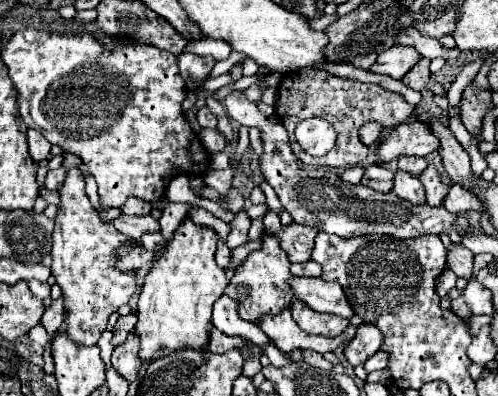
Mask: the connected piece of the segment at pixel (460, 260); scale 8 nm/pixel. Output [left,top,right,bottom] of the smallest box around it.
[448,244,474,280]

